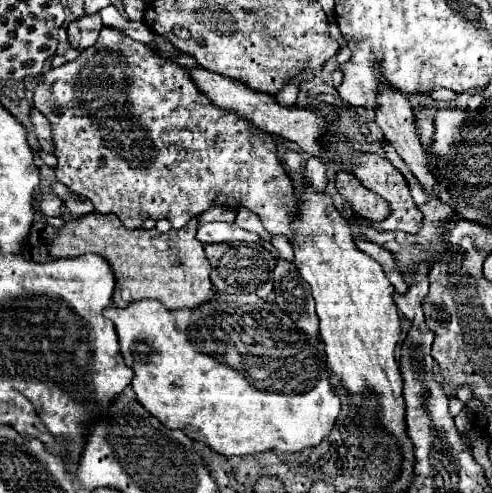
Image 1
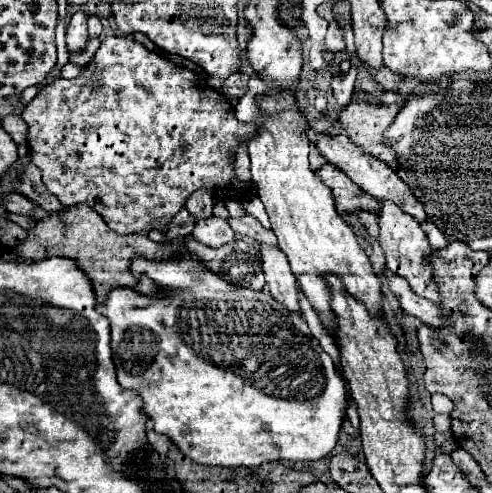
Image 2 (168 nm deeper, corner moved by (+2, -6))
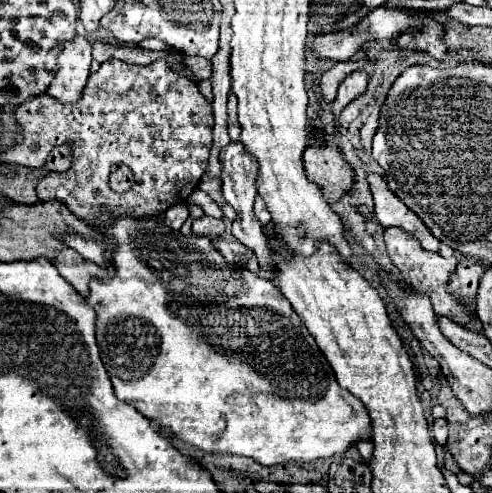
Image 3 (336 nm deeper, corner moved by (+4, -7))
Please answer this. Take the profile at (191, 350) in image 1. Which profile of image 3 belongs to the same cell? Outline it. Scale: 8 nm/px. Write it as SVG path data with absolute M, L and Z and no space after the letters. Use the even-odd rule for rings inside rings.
M118 217L114 223L106 223L104 229L100 229L106 239L92 239L92 237L82 237L74 233L62 233L62 243L68 247L76 249L80 255L88 257L100 267L112 265L116 273L112 279L92 279L90 281L90 293L86 297L86 303L96 311L96 341L100 347L100 357L102 363L108 371L108 377L112 381L114 393L120 401L134 405L144 417L154 419L160 427L170 429L180 441L186 441L206 453L232 453L232 455L244 455L252 457L262 465L278 465L284 461L316 461L316 459L326 459L336 453L344 453L350 445L358 443L360 439L372 439L372 421L368 415L368 409L350 395L346 389L342 389L334 377L334 371L330 363L326 361L324 353L318 349L314 337L306 331L302 319L298 319L296 311L290 307L288 299L280 293L280 289L258 275L254 275L248 269L240 269L230 265L222 253L212 245L210 239L198 237L198 235L182 235L180 231L170 229L164 225L158 217L144 217L144 219L130 219Z

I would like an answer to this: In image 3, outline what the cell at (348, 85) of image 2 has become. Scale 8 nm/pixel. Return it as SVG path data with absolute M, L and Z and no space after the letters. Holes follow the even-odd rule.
M370 175L368 177L372 195L374 195L374 211L376 211L376 219L378 223L388 229L388 227L400 227L402 231L414 235L422 249L438 253L440 251L440 241L428 231L428 227L418 219L418 215L414 211L410 211L390 189L388 183L384 181L384 177L380 175Z

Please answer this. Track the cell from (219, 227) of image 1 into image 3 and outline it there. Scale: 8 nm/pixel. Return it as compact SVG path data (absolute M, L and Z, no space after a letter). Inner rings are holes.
M202 215L200 219L194 219L192 231L196 235L204 235L204 237L214 239L214 237L220 237L224 233L224 223L222 223L222 219L212 219L212 217Z

